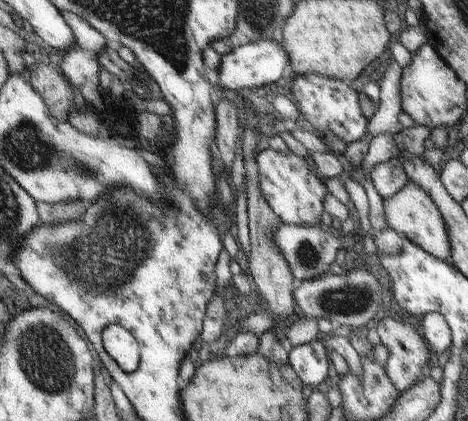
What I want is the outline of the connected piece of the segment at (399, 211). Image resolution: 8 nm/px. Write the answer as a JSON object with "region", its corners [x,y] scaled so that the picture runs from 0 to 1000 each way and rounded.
{"region":[[[870,432],[870,439],[842,466],[818,473],[818,506],[827,542],[840,542],[859,565],[876,568],[891,587],[906,589],[917,606],[955,620],[966,610],[964,553],[957,549],[955,523],[942,511],[940,494],[929,475],[889,435]]]}

